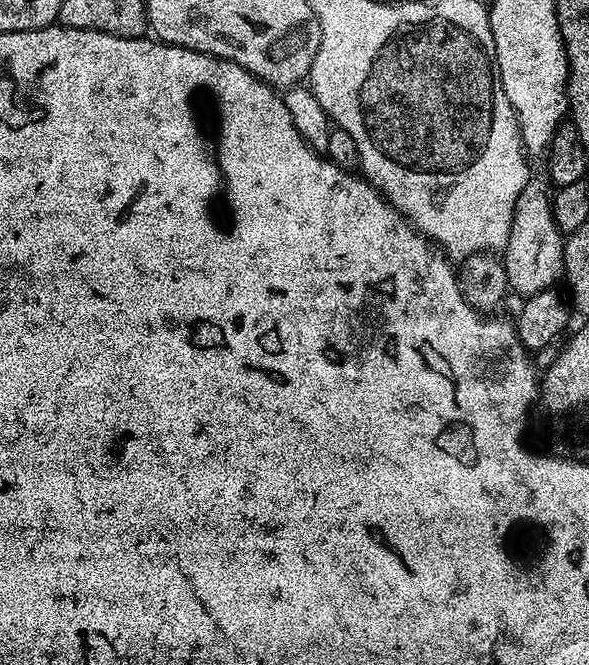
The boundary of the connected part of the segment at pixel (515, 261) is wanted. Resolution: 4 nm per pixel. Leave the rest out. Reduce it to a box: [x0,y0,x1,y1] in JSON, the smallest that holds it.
[502,179,565,298]

